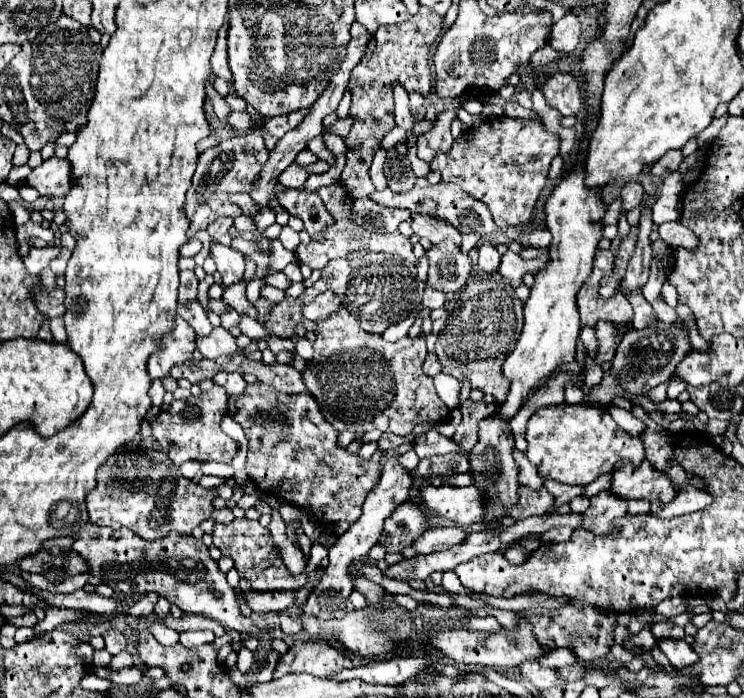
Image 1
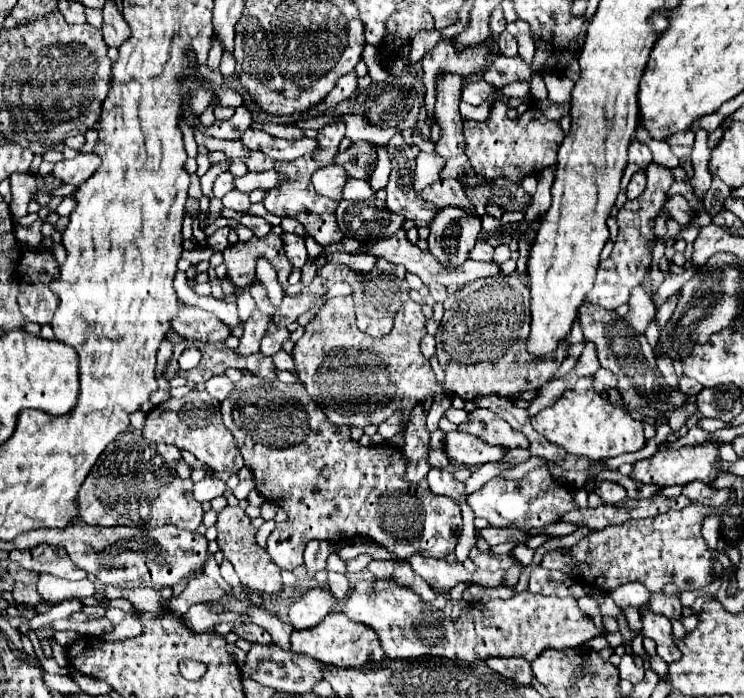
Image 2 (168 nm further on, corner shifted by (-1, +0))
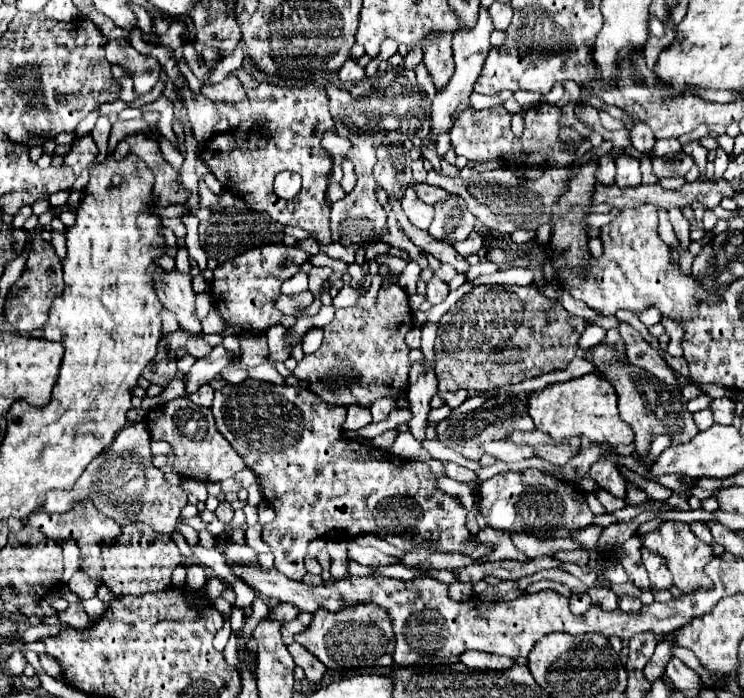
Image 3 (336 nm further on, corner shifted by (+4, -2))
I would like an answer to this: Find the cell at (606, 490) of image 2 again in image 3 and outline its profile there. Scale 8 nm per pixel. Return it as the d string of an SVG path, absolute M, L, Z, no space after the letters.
M605 458L597 460L591 470L589 476L593 476L593 480L597 480L597 484L601 484L603 490L607 490L609 494L617 496L617 498L625 498L627 492L627 482L621 476L621 472L617 470L617 466Z

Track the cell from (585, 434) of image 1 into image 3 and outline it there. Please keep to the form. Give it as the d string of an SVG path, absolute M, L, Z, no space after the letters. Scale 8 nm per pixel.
M585 374L581 378L533 392L529 396L528 414L533 418L537 430L551 436L553 444L559 446L567 440L571 450L581 448L583 436L593 444L609 444L613 448L633 442L633 430L619 418L615 390L597 374Z

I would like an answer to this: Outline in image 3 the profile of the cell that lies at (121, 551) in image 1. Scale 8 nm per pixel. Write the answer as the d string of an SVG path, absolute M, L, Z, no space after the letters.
M77 504L67 514L47 514L47 512L31 514L27 524L41 530L47 538L53 538L53 540L71 538L81 550L81 572L85 572L91 578L99 578L101 574L101 548L113 544L113 540L121 536L121 528L111 518L103 516L93 504Z

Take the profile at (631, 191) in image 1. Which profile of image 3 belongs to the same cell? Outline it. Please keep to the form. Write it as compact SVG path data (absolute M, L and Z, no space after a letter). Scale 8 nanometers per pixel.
M619 156L615 160L617 164L617 176L615 184L619 188L631 188L641 184L641 172L639 172L639 160L633 156Z

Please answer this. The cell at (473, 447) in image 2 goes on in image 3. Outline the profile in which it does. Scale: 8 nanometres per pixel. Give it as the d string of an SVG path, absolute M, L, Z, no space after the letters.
M483 442L481 444L483 454L491 454L497 460L503 462L515 462L515 460L523 460L523 458L533 458L533 450L529 446L517 446L511 442Z

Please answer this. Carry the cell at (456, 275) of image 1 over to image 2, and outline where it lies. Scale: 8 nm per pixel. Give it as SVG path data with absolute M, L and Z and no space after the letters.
M442 208L430 222L430 254L440 262L460 264L468 258L482 230L482 218L462 208Z

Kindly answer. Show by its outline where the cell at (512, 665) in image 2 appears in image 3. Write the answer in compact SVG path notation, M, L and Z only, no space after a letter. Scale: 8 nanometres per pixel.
M467 650L461 656L461 662L467 664L469 668L489 668L489 670L503 670L503 668L511 668L515 664L515 660L505 658L505 656L495 656L489 652L479 652L479 650Z

